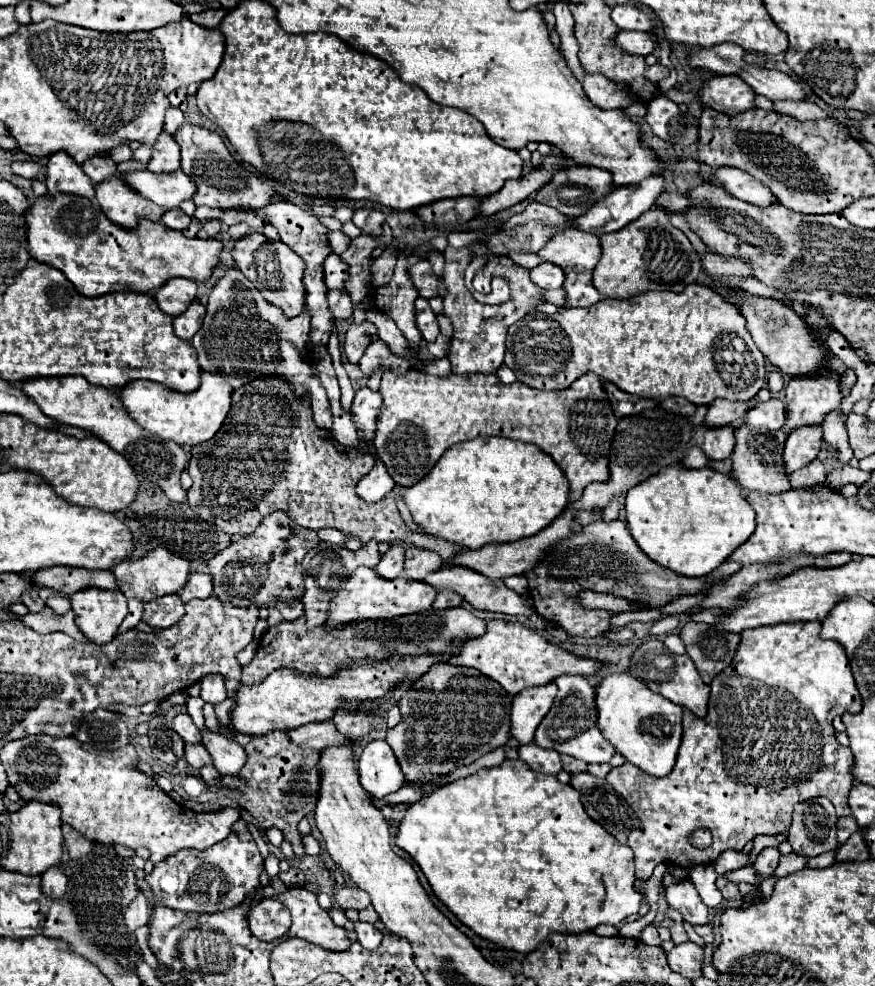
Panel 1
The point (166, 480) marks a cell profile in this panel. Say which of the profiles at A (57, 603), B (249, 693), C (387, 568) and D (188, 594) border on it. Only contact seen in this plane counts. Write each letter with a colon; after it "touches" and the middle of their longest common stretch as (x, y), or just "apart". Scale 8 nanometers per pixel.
A: apart
B: apart
C: apart
D: apart

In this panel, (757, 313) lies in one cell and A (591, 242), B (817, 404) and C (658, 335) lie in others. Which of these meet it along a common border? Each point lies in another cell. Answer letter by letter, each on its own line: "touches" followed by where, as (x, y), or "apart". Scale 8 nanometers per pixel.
A: apart
B: touches (809, 373)
C: touches (750, 332)

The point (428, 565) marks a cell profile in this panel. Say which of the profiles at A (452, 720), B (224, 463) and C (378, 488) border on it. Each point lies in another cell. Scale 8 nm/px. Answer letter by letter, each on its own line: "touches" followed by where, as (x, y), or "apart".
A: apart
B: touches (428, 549)
C: apart

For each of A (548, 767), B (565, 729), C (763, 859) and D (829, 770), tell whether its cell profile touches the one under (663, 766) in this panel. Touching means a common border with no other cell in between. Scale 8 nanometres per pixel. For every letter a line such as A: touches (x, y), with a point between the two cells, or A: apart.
A: apart
B: touches (598, 726)
C: apart
D: touches (675, 759)

